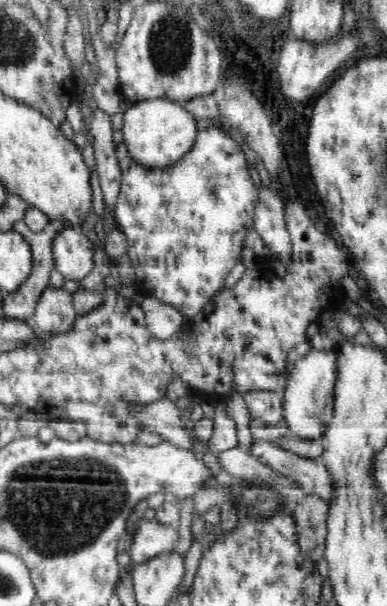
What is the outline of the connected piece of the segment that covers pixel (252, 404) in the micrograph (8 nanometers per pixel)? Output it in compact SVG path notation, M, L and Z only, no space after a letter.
M248 391L243 394L243 400L252 419L260 420L266 425L276 426L284 418L284 396L284 392Z

